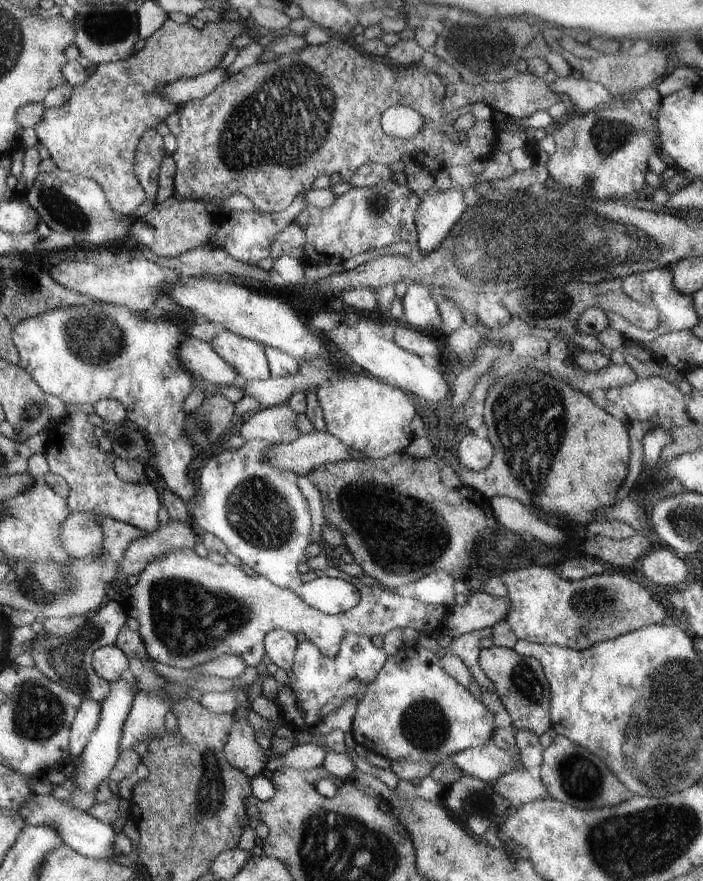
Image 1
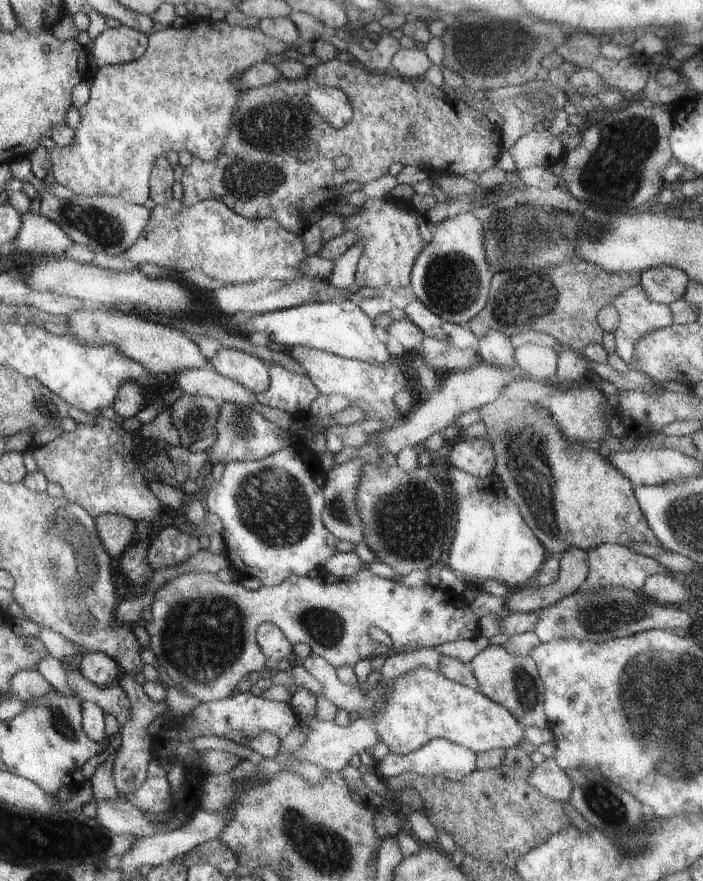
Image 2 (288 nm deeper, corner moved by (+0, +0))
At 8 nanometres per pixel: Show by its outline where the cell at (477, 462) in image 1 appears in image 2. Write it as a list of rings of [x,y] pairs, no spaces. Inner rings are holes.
[[[483,436],[477,440],[463,440],[459,438],[457,444],[453,444],[447,452],[447,460],[451,468],[463,470],[471,476],[485,478],[491,476],[497,464],[493,444]]]

